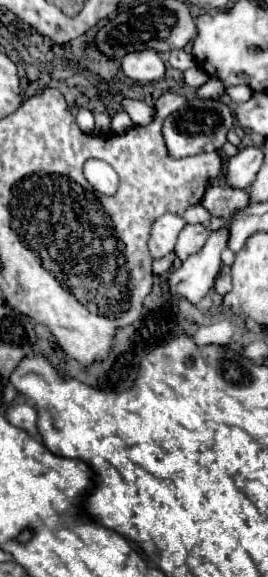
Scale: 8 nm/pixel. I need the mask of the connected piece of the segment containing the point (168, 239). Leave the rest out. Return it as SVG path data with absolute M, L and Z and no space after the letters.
M164 214L152 224L152 236L148 242L152 258L162 258L174 250L176 238L184 224L186 222L176 214Z

